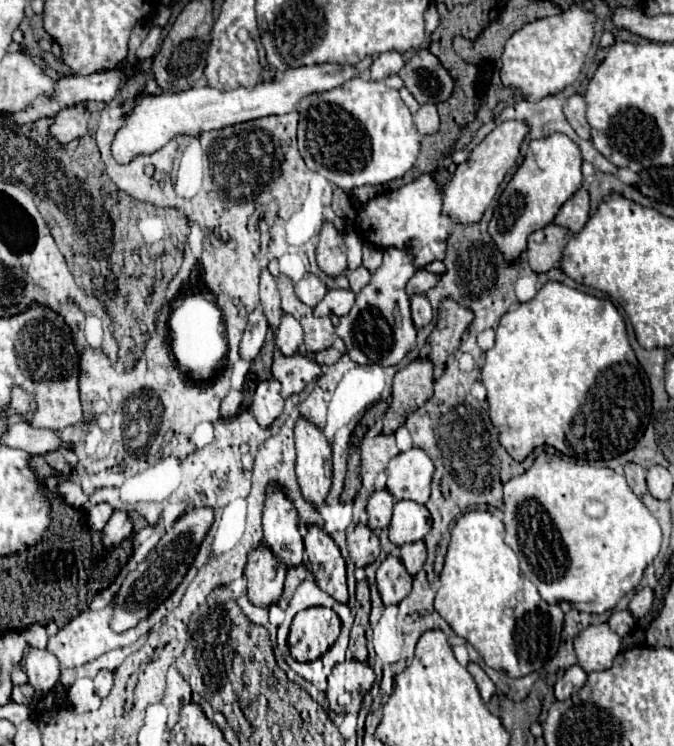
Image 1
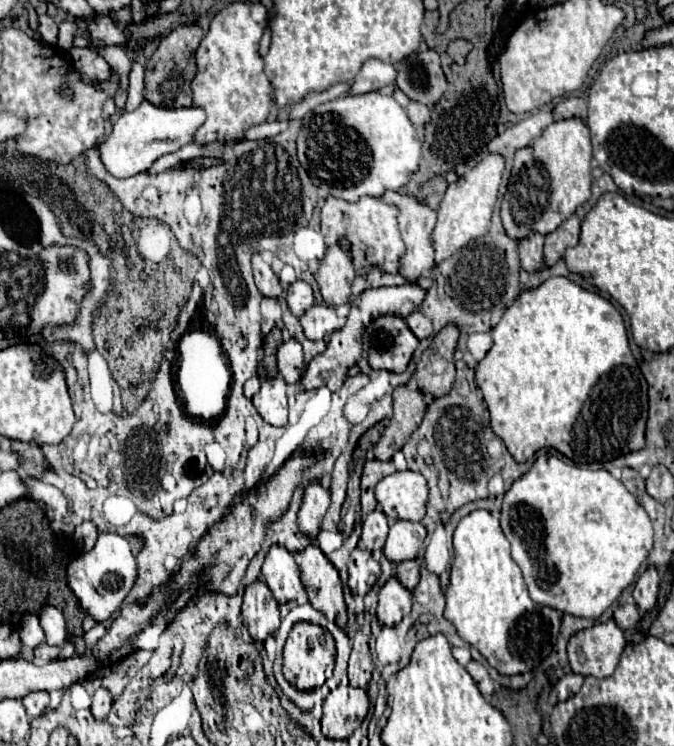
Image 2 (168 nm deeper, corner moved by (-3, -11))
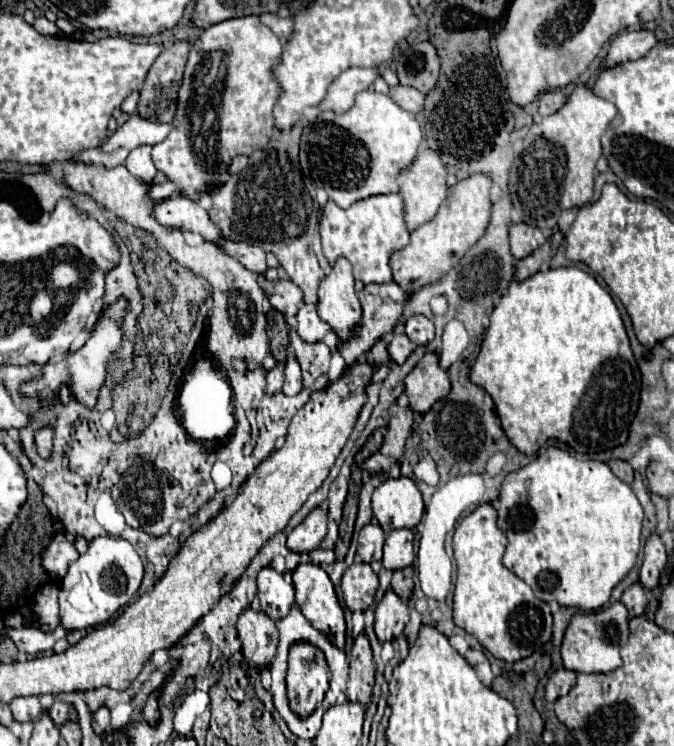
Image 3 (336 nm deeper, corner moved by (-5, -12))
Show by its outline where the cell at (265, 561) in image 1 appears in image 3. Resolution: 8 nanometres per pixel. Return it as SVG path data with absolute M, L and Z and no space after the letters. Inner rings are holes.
M247 608L237 620L237 634L243 644L243 656L253 668L267 668L277 650L277 626L263 612Z

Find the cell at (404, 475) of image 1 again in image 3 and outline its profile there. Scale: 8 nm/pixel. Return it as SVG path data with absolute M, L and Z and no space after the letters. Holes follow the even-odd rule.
M389 478L373 492L371 508L385 532L397 528L415 528L423 516L423 498L411 478Z

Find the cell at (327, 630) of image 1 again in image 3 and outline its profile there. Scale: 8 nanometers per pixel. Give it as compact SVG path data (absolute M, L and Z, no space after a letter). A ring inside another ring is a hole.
M295 644L289 652L287 698L289 708L307 718L319 708L329 688L329 668L323 652L311 644Z

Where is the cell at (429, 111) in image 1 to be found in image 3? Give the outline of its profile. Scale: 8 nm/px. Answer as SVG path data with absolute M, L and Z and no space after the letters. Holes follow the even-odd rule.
M403 84L389 86L389 96L395 100L395 104L399 104L403 110L413 114L417 114L423 108L423 100L425 100L425 96L419 90Z

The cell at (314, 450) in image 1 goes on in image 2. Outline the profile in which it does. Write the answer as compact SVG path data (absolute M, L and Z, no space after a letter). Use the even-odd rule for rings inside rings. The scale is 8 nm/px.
M311 481L305 487L303 503L299 509L299 521L297 521L301 531L305 531L305 535L317 537L321 529L321 521L329 509L329 501L331 501L329 489L323 487L319 481Z

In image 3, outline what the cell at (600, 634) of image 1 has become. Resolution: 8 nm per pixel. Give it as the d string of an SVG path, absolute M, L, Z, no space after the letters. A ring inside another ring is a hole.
M613 602L609 608L587 612L587 614L575 614L569 620L569 626L563 636L561 644L561 658L563 666L573 672L611 672L619 668L621 664L621 648L627 644L629 638L629 618L627 608L623 602Z

